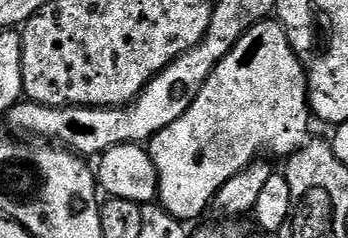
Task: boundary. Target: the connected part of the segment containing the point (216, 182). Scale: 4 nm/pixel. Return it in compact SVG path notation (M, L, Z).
M267 18L251 29L247 29L247 33L243 33L243 37L239 37L235 49L231 49L231 53L227 53L227 57L223 57L223 61L219 61L219 65L213 70L211 77L207 77L207 81L203 85L203 89L199 89L199 97L195 97L191 109L187 109L187 113L183 113L183 117L179 117L179 121L171 121L171 125L167 125L167 129L163 129L154 139L149 140L147 150L151 161L155 161L157 180L159 181L159 189L157 190L159 206L167 213L171 213L171 217L182 221L199 218L205 210L207 212L210 210L219 189L223 185L227 185L227 181L231 181L231 177L235 177L235 173L239 173L244 167L250 167L258 157L264 156L261 155L264 151L270 151L273 155L281 155L280 157L288 157L294 155L300 147L310 142L309 119L311 120L311 112L306 64L303 62L302 56L297 55L291 49L285 28L281 26L280 22Z

